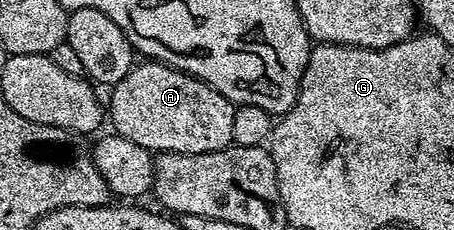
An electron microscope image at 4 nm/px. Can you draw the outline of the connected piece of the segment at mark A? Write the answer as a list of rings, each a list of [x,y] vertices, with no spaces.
[[[157,60],[136,63],[111,89],[109,124],[118,135],[145,146],[153,154],[209,154],[233,144],[236,105],[204,80]]]

